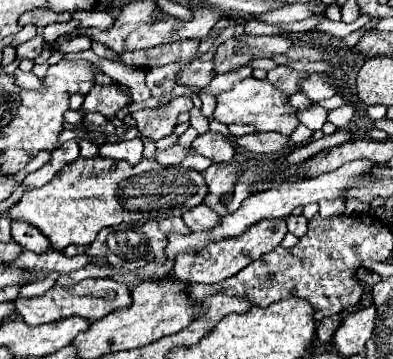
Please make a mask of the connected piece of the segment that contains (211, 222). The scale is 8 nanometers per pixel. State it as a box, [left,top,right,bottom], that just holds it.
[182,205,220,231]

